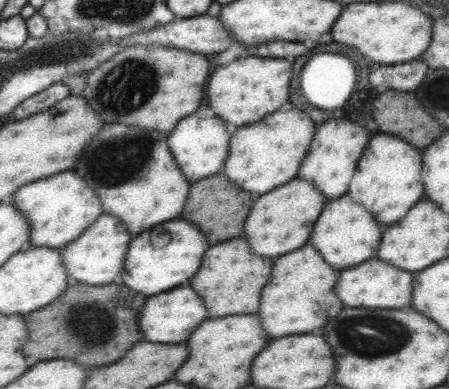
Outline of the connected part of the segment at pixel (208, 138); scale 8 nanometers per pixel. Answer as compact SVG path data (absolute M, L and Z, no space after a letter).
M191 114L179 120L173 132L169 136L166 135L167 148L171 151L179 170L189 182L194 183L209 175L221 174L223 163L227 158L227 148L232 131L232 128L227 128L227 126L228 124L217 116L199 118Z

